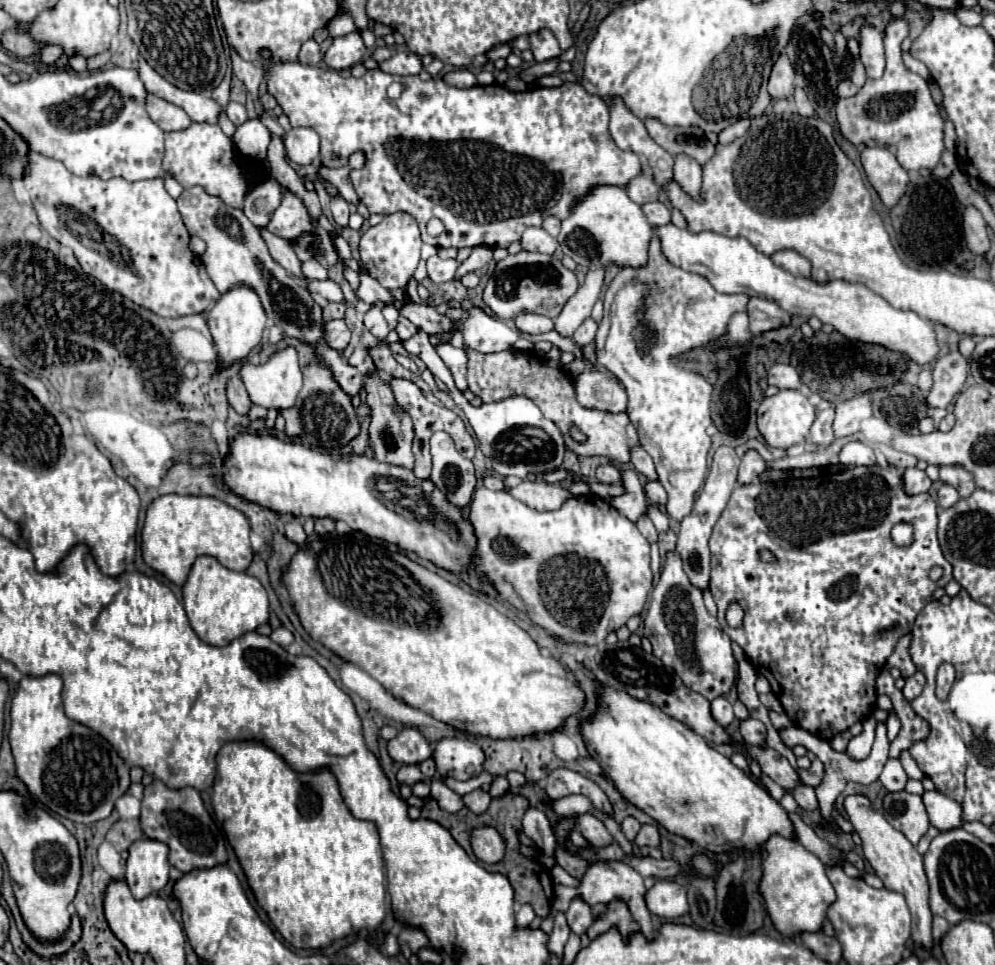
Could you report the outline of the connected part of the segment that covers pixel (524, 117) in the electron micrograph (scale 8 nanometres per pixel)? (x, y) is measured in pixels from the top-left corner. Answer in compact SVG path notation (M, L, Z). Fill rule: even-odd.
M273 63L271 69L267 71L267 91L277 99L277 103L283 107L283 113L289 117L291 127L311 127L317 131L321 137L321 161L327 167L341 167L347 165L349 155L357 149L363 149L369 155L369 161L365 169L361 171L351 171L351 183L355 187L355 193L359 199L367 205L369 213L379 213L379 215L389 215L395 211L407 211L411 213L419 227L421 227L421 237L425 243L435 245L435 247L477 247L477 245L489 245L489 247L507 247L509 243L517 241L521 233L529 225L541 225L545 217L555 215L559 219L565 219L569 215L569 205L585 195L591 187L595 185L619 185L625 187L633 177L641 173L641 161L633 151L623 151L611 141L609 135L609 109L605 101L597 95L591 95L583 89L581 83L563 83L561 87L537 87L537 89L527 89L523 93L513 93L503 85L475 85L469 89L459 89L459 87L449 87L443 83L441 77L433 77L429 81L421 81L417 75L413 77L399 77L399 75L389 75L383 73L381 69L369 69L363 77L341 77L333 69L323 69L323 67L311 67L311 65L301 65L301 63ZM399 81L405 85L405 91L401 93L399 99L389 99L387 97L387 87ZM431 217L439 217L445 225L445 231L439 237L429 237L427 235L427 221Z

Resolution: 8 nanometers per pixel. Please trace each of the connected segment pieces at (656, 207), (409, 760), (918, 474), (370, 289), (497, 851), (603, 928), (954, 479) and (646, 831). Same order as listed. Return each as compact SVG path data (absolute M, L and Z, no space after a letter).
M659 201L641 205L641 209L643 209L643 213L645 213L645 217L647 217L651 227L659 227L659 225L667 225L669 223L669 209Z
M403 727L399 735L389 741L387 751L393 761L405 765L419 765L432 756L431 745L415 727Z
M909 467L909 469L905 469L905 473L903 473L903 485L905 485L905 491L907 491L909 495L917 495L917 493L929 491L931 479L927 477L925 471L921 471L921 469L917 469L917 467Z
M359 269L359 287L357 287L357 299L371 303L371 305L383 305L385 301L393 301L397 307L401 305L387 289L383 289L379 285L379 281L375 281L373 277L367 277L367 273L363 273L363 269Z
M491 825L471 831L471 847L475 857L483 863L499 863L505 855L505 839Z
M611 901L611 905L605 905L605 913L601 913L593 921L593 925L587 929L587 935L593 941L609 929L619 929L623 939L639 933L639 925L635 925L635 919L631 917L631 913L627 913L627 905L623 905L623 901Z
M961 465L941 467L941 481L953 485L961 493L961 497L967 497L975 491L975 481L973 481L971 473L967 473L967 469L963 469Z
M643 825L633 841L637 847L659 847L659 831L655 825Z

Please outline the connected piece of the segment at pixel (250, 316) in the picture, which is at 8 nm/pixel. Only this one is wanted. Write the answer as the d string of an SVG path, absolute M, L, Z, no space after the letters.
M235 285L235 289L223 293L207 311L207 325L211 329L219 361L223 365L231 365L233 361L243 361L249 351L259 345L261 333L267 325L267 313L263 313L259 295L253 289L247 289L247 285Z

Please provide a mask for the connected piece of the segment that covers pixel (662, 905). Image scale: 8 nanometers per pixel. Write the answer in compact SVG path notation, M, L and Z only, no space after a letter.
M657 881L647 891L647 909L663 919L671 919L687 913L685 887L675 881Z

